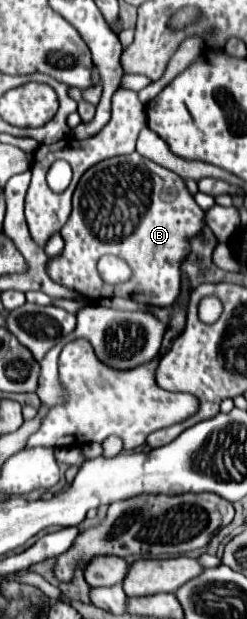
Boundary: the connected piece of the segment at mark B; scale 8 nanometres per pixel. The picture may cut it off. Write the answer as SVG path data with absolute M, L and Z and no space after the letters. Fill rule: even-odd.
M139 153L111 157L87 169L79 179L73 193L71 217L61 231L65 251L59 259L49 261L49 275L55 283L75 289L91 301L119 295L135 297L149 305L171 305L181 291L181 263L191 251L189 239L199 235L203 227L205 211L189 195L179 175ZM121 237L135 241L121 241ZM121 243L133 243L123 245L123 249L129 249L125 255L121 255ZM109 253L127 259L133 271L129 281L109 285L101 279L97 261Z

